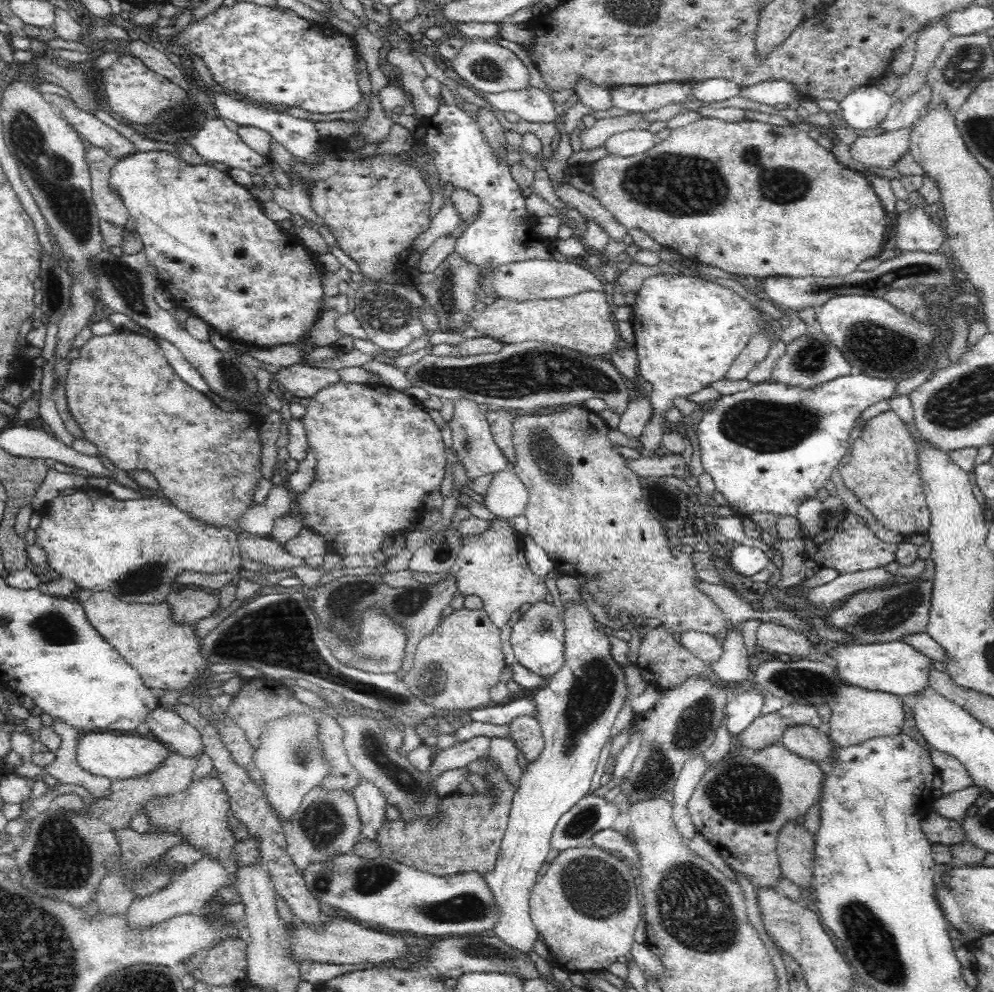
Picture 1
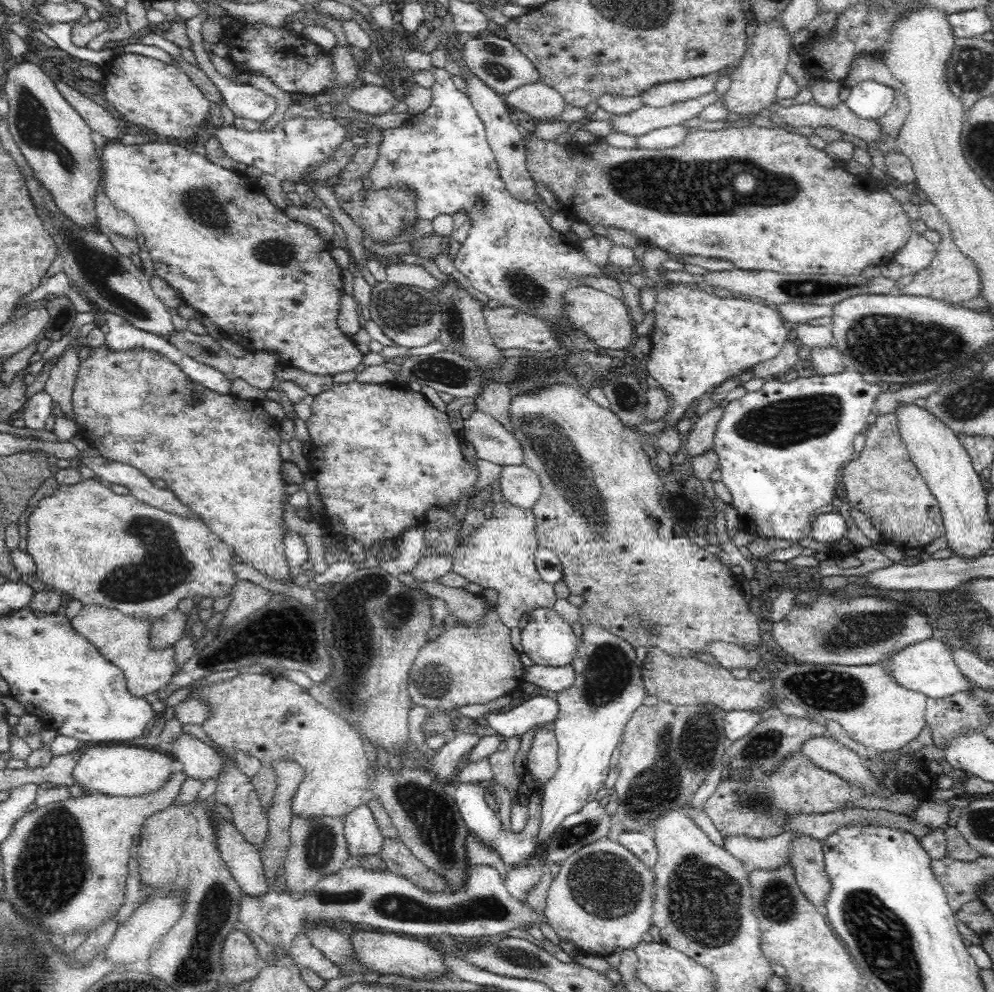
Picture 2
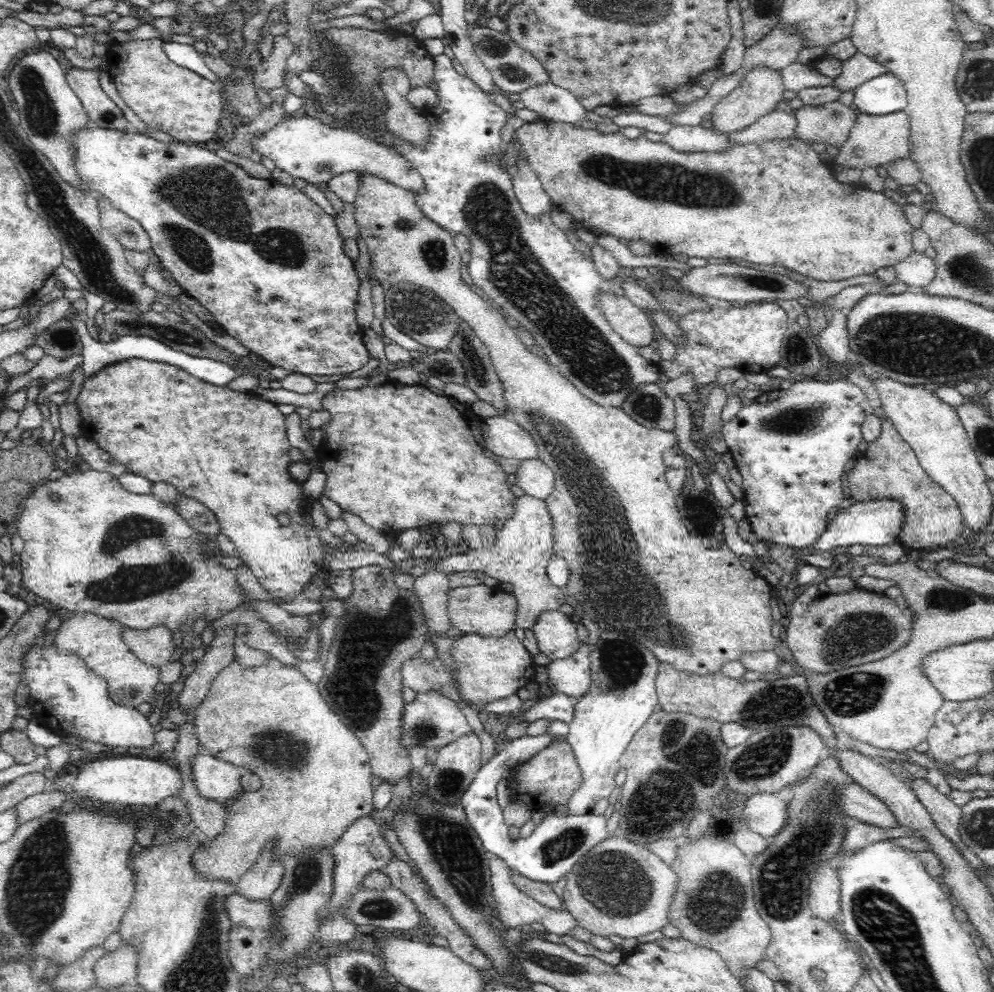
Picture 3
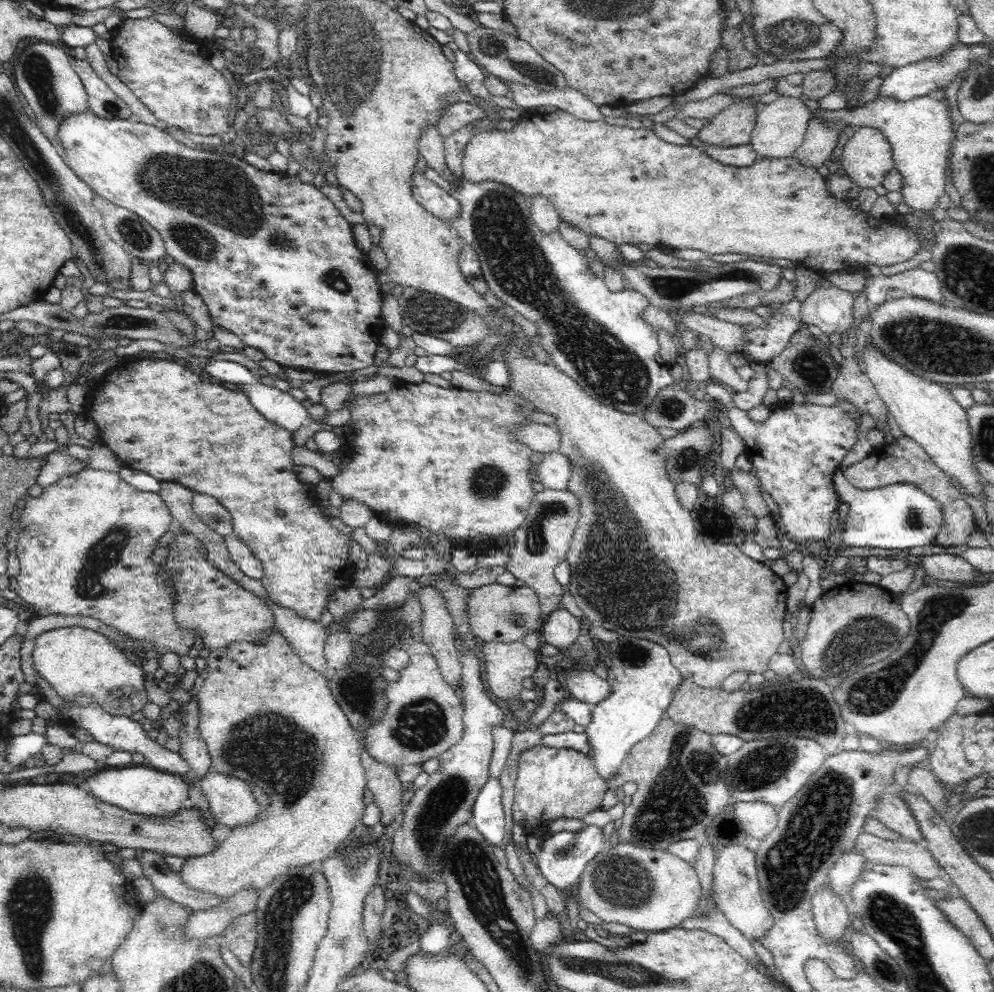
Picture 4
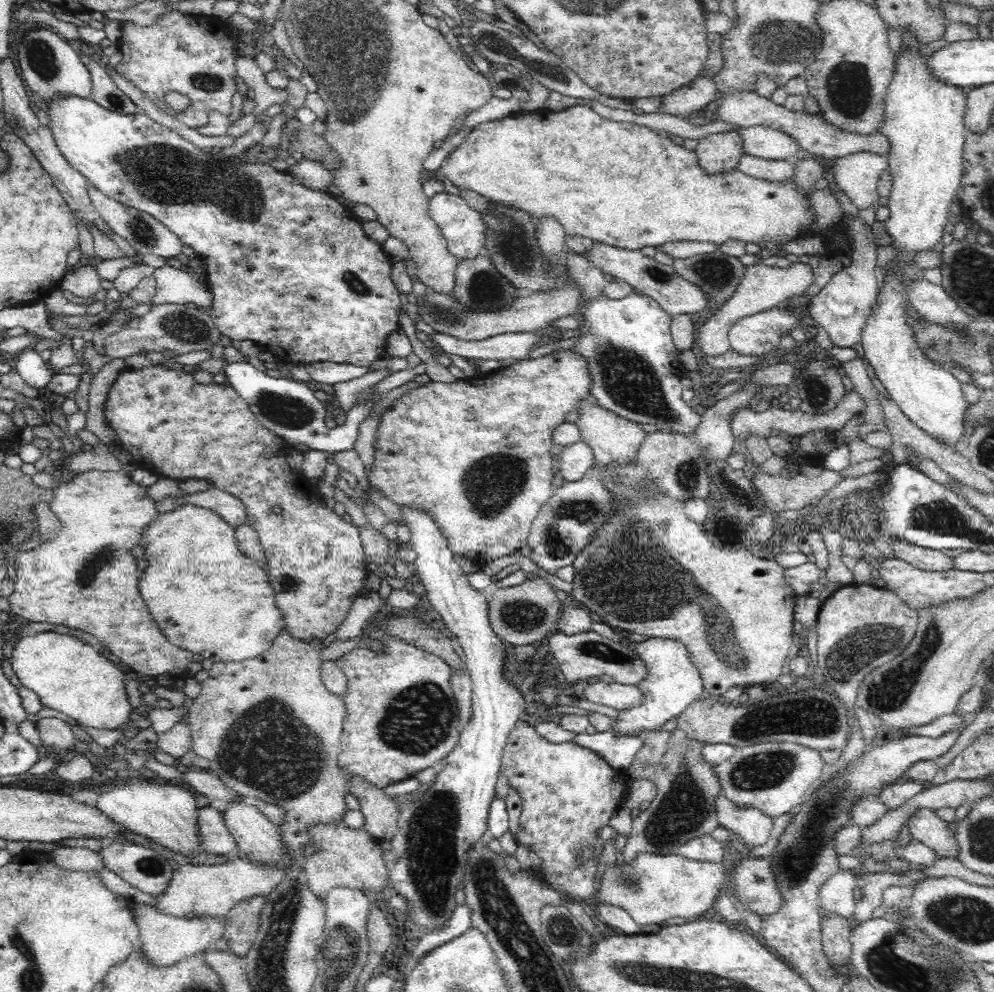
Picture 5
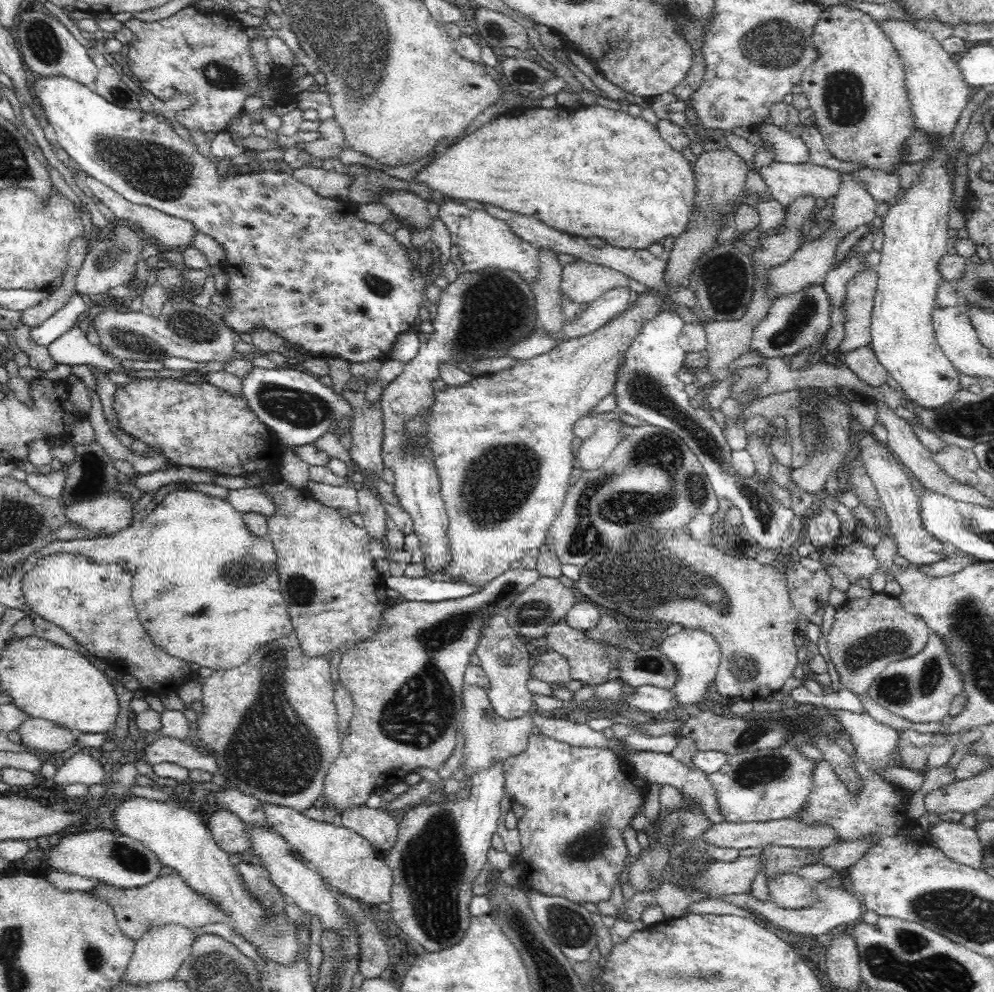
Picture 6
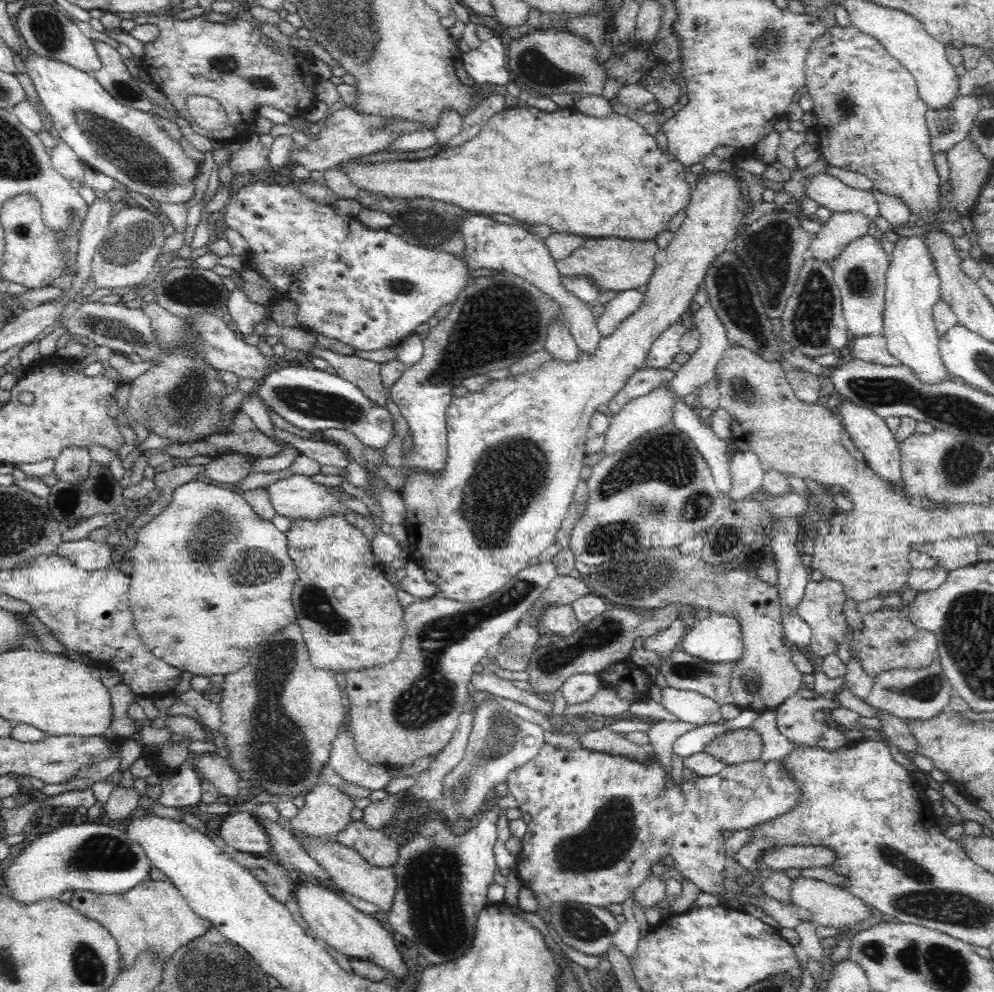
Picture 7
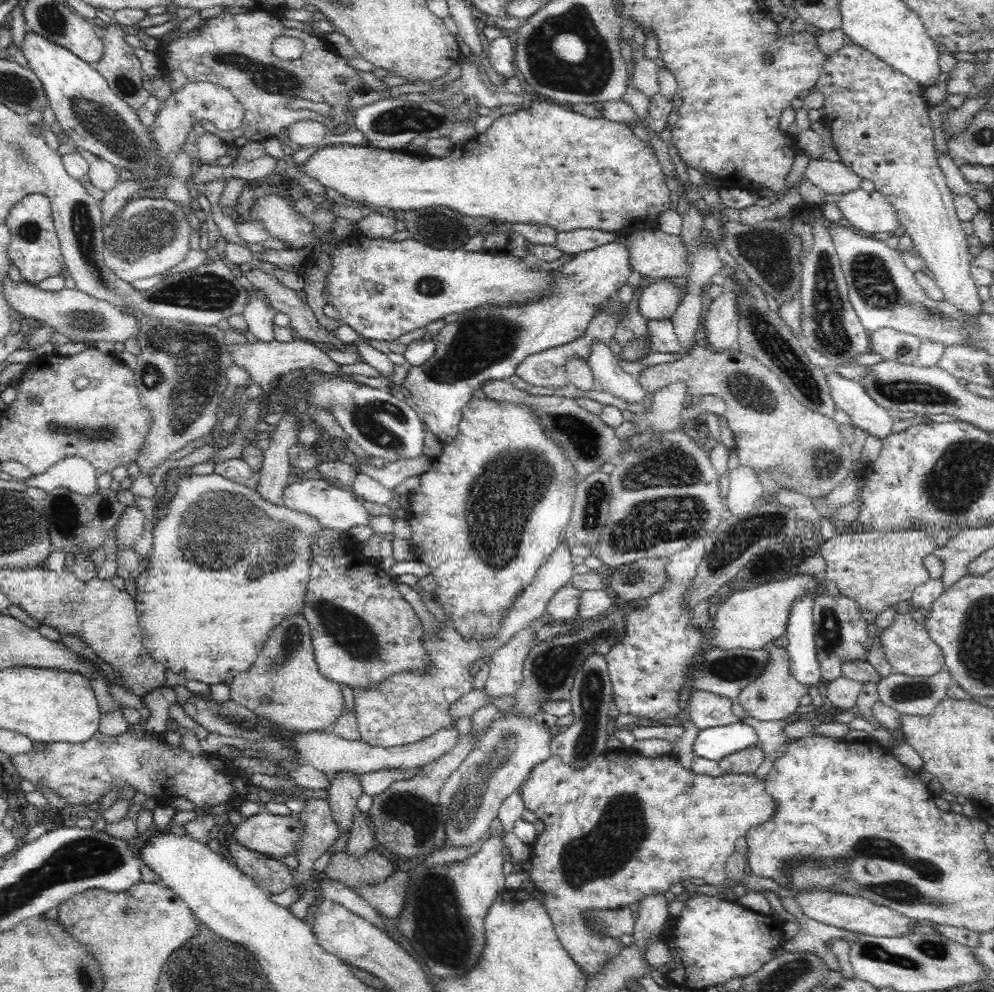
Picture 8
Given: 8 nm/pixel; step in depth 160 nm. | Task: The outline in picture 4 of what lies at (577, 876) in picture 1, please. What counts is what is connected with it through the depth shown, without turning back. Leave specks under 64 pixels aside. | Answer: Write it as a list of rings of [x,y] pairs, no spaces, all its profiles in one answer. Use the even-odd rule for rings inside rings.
[[[619,841],[612,848],[606,846],[589,860],[572,888],[576,904],[581,908],[590,911],[602,923],[628,926],[635,937],[670,930],[687,920],[696,908],[700,890],[699,878],[690,863],[672,856],[666,850],[640,848],[640,845],[624,841]]]

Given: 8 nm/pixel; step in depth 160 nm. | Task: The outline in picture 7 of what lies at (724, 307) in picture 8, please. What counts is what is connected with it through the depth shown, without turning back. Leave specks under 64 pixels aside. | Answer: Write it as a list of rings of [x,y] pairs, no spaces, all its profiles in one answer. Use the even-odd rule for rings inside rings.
[[[710,307],[698,310],[694,322],[701,334],[699,348],[670,380],[672,391],[682,398],[690,393],[698,394],[699,388],[714,376],[716,366],[728,348],[726,331]],[[661,388],[627,402],[611,416],[599,451],[607,457],[620,452],[642,434],[668,423],[670,415],[671,394]]]

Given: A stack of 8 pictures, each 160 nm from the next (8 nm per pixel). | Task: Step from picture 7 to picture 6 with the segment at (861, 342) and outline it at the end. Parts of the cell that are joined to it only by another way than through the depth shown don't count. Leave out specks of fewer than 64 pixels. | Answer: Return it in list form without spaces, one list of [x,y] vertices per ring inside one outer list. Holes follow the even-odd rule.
[[[862,346],[858,350],[845,353],[843,364],[856,375],[857,380],[869,388],[880,388],[882,384],[889,381],[889,374],[877,362],[869,346]]]

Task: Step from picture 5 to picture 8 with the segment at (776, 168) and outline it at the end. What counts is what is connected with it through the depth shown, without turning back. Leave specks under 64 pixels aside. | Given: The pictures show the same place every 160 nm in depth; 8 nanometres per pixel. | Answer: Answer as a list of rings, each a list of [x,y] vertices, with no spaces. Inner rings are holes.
[[[862,188],[836,197],[836,206],[844,219],[860,231],[868,233],[894,233],[900,222],[896,211],[880,192],[866,192]]]

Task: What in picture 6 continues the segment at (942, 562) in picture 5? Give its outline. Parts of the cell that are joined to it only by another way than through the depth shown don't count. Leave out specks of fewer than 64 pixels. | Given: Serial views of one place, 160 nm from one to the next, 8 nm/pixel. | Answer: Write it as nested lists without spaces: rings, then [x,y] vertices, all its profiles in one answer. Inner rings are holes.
[[[872,433],[858,435],[858,448],[860,450],[860,462],[871,478],[881,500],[886,521],[897,548],[897,554],[904,557],[909,564],[917,567],[936,564],[936,562],[944,560],[946,558],[943,550],[944,545],[931,538],[921,527],[914,490],[889,449]]]

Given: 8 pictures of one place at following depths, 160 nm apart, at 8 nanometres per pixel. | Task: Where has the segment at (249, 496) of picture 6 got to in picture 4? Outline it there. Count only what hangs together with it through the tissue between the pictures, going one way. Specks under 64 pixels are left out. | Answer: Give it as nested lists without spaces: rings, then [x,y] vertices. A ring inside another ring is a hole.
[[[195,494],[192,499],[196,516],[212,531],[225,537],[232,533],[232,519],[223,506],[205,494]]]

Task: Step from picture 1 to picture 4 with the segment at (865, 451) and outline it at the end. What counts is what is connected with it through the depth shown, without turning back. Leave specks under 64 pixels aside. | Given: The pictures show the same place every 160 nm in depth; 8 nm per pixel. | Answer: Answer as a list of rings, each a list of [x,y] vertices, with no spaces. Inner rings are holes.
[[[902,436],[902,438],[896,438],[894,442],[878,445],[867,458],[842,471],[846,480],[858,490],[874,490],[874,488],[892,486],[892,484],[911,484],[922,494],[931,498],[939,506],[941,516],[939,529],[931,540],[931,544],[934,546],[948,548],[967,544],[970,540],[970,536],[974,532],[975,521],[966,498],[952,484],[948,475],[934,466],[924,449],[910,438]]]

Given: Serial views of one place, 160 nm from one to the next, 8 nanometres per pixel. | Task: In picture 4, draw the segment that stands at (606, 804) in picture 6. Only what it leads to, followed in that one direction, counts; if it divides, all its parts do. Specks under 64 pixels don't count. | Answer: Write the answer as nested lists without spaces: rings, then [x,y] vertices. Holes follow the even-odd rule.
[[[533,746],[522,752],[517,762],[517,778],[514,784],[514,800],[512,801],[513,820],[522,826],[528,835],[536,834],[541,839],[549,831],[548,824],[561,818],[584,818],[595,810],[601,810],[601,802],[606,793],[604,781],[594,771],[588,755],[571,748],[550,748]]]

